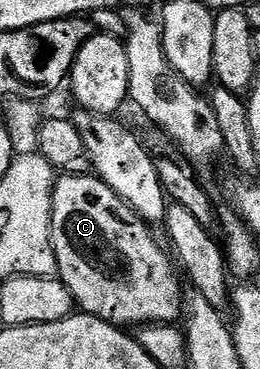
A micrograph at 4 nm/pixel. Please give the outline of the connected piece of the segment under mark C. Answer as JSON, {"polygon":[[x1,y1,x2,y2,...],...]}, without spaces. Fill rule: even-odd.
{"polygon":[[62,175,57,178,54,210,50,213,50,242,58,260,56,277,66,284,81,312,91,313,101,321,119,327,169,325,183,316,184,297,182,301,178,273,153,232,155,230,129,205,125,205,116,191,112,191,112,187,108,187,98,176]]}

